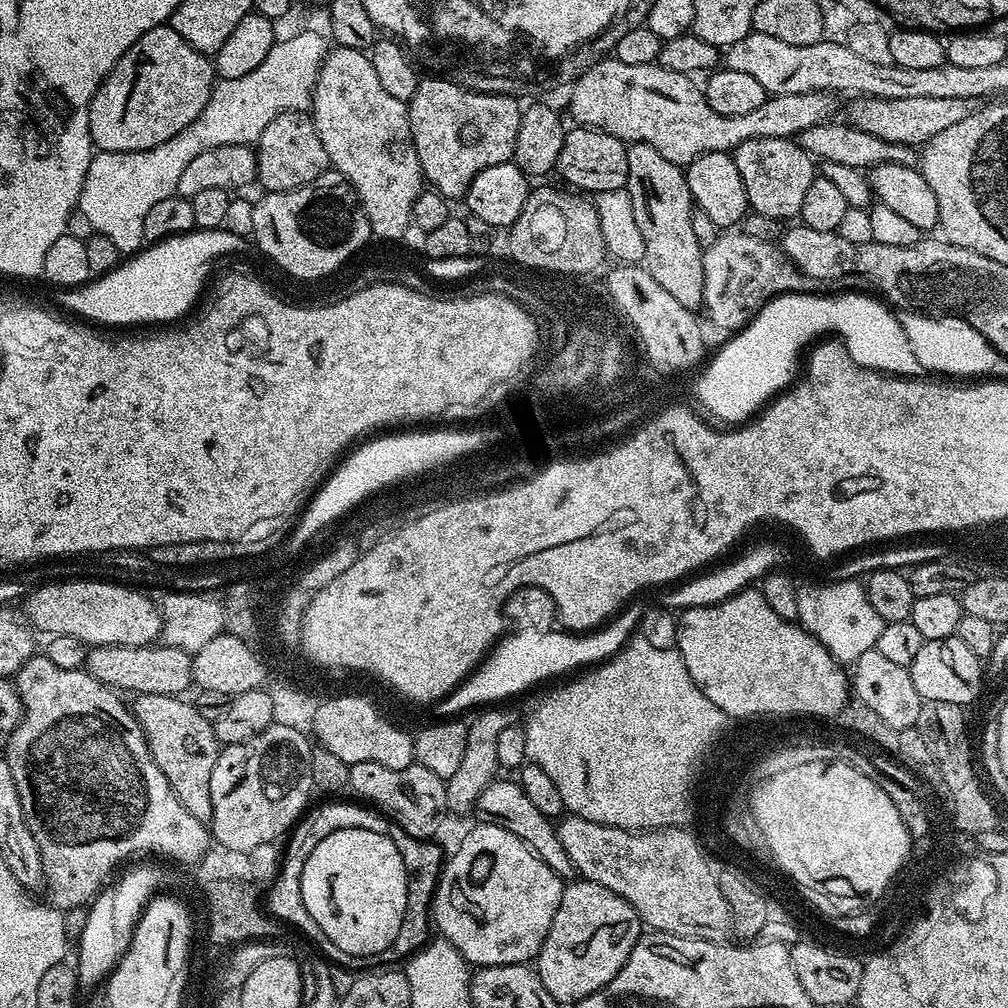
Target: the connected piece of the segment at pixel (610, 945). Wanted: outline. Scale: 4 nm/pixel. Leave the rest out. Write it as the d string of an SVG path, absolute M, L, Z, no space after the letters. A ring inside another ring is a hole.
M576 878L564 885L558 914L550 922L550 934L546 934L546 942L542 942L542 950L536 955L534 969L558 1005L574 1006L622 970L641 935L640 916L626 898L618 898L614 890L606 890L598 882Z

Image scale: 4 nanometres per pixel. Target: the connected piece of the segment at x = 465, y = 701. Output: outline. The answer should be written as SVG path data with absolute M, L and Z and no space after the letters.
M534 594L526 608L514 608L506 618L499 618L498 648L479 651L474 662L468 664L466 678L460 680L460 686L454 690L458 694L446 704L446 718L455 717L463 708L472 708L475 704L492 706L497 702L504 702L500 700L516 696L551 676L560 676L563 672L570 671L571 668L583 669L585 666L596 666L607 661L633 635L638 624L638 610L630 610L612 628L600 630L598 634L586 638L566 638L566 630L562 630L562 624L568 624L568 621L556 620L552 600L544 598L542 594Z

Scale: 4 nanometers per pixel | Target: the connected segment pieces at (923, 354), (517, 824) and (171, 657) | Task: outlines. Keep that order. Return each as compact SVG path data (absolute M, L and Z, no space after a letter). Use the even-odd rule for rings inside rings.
M907 310L892 311L886 314L886 333L890 333L888 324L893 318L898 317L900 322L906 324L906 330L910 334L910 340L916 348L916 354L924 362L924 377L934 383L953 383L957 378L955 376L974 376L970 378L988 378L993 374L992 365L1001 360L1002 353L994 350L974 326L970 326L966 321L949 316L935 317L922 316L918 312L909 312Z
M498 778L488 784L486 790L479 795L475 809L477 814L480 814L481 821L510 830L535 856L542 858L542 862L546 862L546 866L550 866L550 870L554 870L560 877L568 878L573 875L574 869L570 858L566 850L562 850L562 842L558 842L556 824L546 814L542 814L542 810L536 809L531 804L530 798L526 796L526 790L522 790L517 781L510 782Z
M159 644L134 647L126 647L124 645L93 647L87 653L86 670L109 688L120 692L126 690L132 692L131 694L137 695L144 695L146 693L162 694L163 696L181 695L184 693L182 691L188 686L190 688L192 684L192 656L175 645L158 645Z

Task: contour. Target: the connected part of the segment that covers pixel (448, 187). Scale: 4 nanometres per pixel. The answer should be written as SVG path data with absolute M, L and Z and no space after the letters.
M444 79L441 83L423 83L418 86L414 98L407 101L412 144L417 150L423 179L435 191L449 198L463 197L480 171L506 163L515 157L518 122L522 111L521 105L516 105L516 100L512 96L491 96L488 92L471 92L458 83L451 79Z

